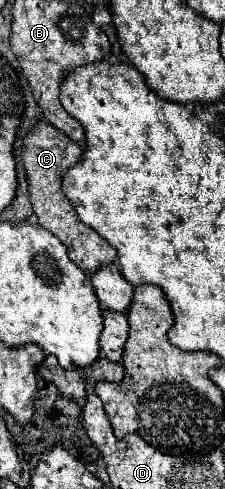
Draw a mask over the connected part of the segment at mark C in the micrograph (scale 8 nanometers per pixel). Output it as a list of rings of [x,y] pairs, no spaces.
[[[39,119],[37,125],[33,129],[29,129],[23,139],[21,159],[23,159],[23,167],[25,167],[27,181],[29,181],[29,199],[31,199],[33,213],[35,213],[39,225],[49,229],[55,237],[59,237],[59,241],[67,247],[69,259],[83,273],[91,275],[97,271],[97,267],[113,263],[117,257],[117,251],[97,231],[93,231],[89,225],[79,221],[69,199],[61,191],[61,179],[63,179],[67,167],[75,165],[81,159],[81,153],[83,153],[81,145],[73,143],[67,135],[57,131],[45,119]]]

